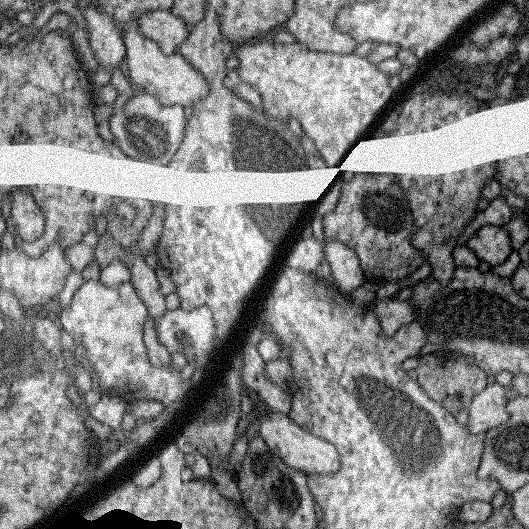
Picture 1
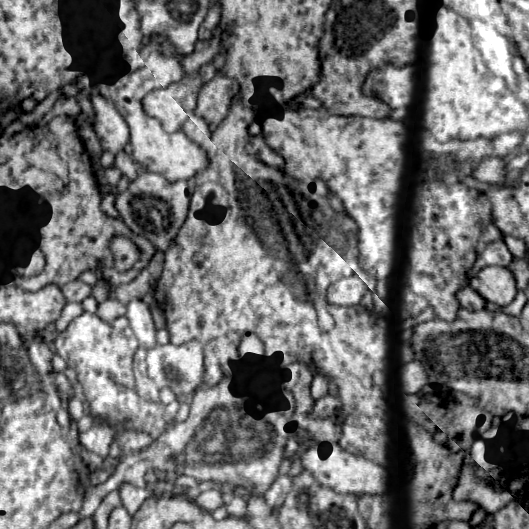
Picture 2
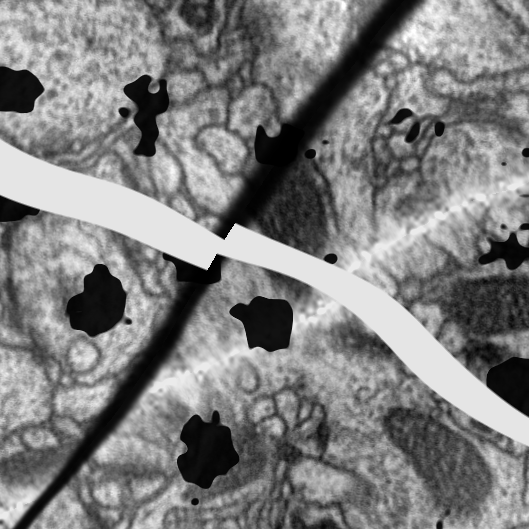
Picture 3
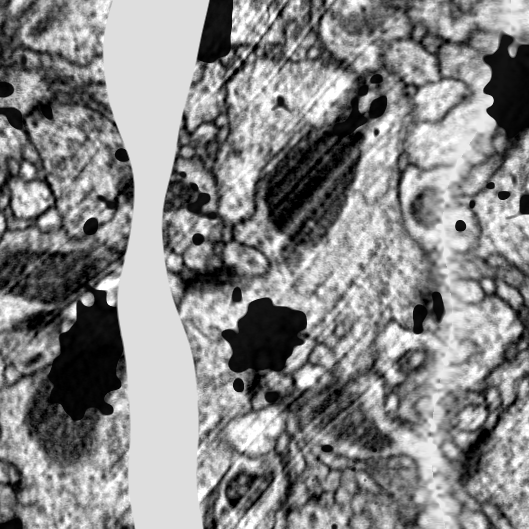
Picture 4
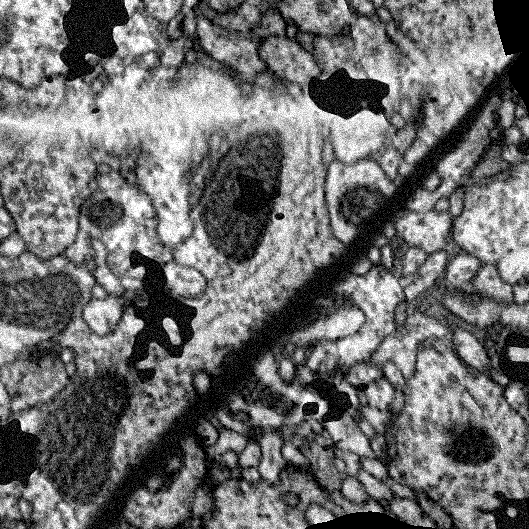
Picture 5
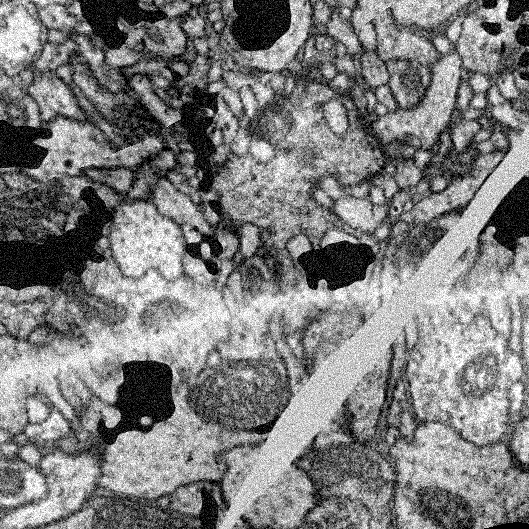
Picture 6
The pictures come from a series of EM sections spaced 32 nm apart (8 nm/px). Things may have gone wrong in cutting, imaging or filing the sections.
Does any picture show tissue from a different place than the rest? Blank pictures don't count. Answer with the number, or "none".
6

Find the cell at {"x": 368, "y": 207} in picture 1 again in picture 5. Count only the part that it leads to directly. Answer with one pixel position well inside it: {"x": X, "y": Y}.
{"x": 120, "y": 216}

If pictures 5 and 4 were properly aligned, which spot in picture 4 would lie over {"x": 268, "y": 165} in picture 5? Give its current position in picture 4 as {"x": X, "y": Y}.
{"x": 343, "y": 161}

